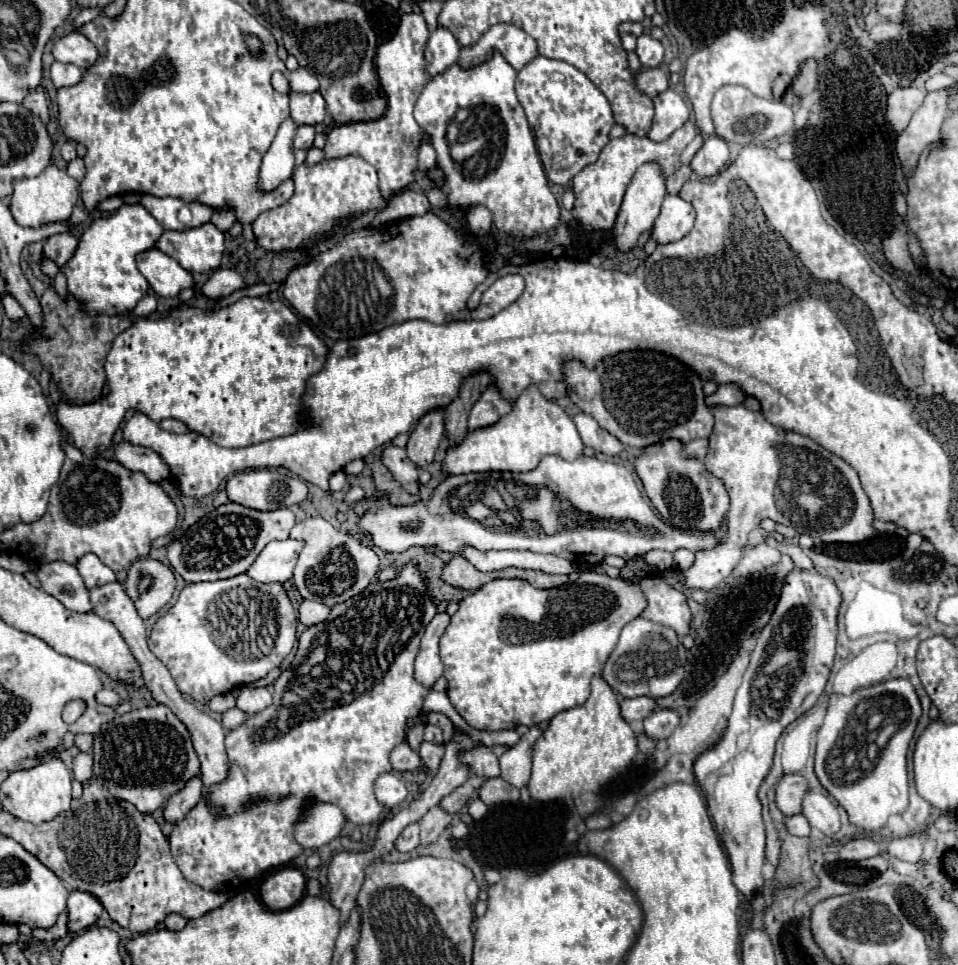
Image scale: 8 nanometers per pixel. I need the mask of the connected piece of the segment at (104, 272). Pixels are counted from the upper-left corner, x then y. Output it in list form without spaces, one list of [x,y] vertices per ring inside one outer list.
[[[124,204],[110,216],[98,218],[84,228],[72,260],[60,268],[68,280],[68,292],[76,300],[84,300],[84,312],[116,316],[134,310],[148,294],[148,280],[136,268],[136,256],[154,248],[162,232],[162,224],[142,204]]]

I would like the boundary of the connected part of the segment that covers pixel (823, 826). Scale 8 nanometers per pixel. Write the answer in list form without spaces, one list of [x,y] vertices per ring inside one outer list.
[[[808,790],[808,796],[804,796],[802,814],[808,818],[812,830],[816,830],[816,832],[832,836],[834,832],[840,830],[838,808],[824,794]]]

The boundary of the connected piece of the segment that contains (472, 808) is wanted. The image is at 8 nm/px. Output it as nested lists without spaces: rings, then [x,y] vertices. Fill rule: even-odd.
[[[476,798],[476,802],[472,800],[472,802],[468,804],[468,812],[470,812],[470,816],[472,816],[474,820],[480,820],[480,818],[484,818],[484,816],[486,816],[488,806],[486,806],[480,798]]]

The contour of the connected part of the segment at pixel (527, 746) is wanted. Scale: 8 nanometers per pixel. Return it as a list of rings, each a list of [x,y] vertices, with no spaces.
[[[532,726],[522,740],[508,748],[502,756],[500,756],[500,770],[502,770],[502,778],[506,782],[510,782],[516,788],[522,788],[528,784],[530,780],[530,768],[532,768],[532,746],[534,742],[540,738],[544,730],[538,726]]]

